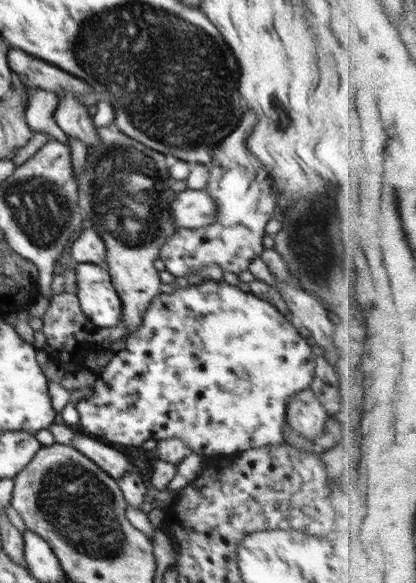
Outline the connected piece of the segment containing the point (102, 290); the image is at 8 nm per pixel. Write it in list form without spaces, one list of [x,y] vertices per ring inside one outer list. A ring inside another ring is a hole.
[[[78,263],[77,297],[80,308],[95,327],[115,327],[121,323],[121,298],[109,271],[94,263]]]

